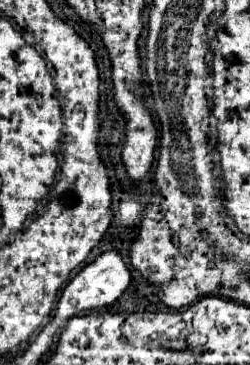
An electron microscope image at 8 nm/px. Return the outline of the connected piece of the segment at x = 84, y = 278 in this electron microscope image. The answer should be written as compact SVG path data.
M111 250L111 252L105 252L101 256L97 256L91 264L87 264L63 290L61 298L59 298L59 304L55 308L55 312L71 312L71 318L79 312L85 312L85 310L93 310L93 308L103 308L103 306L109 306L113 304L123 292L125 288L129 286L131 282L131 274L129 270L123 266L123 260L121 260L121 254L117 250Z

